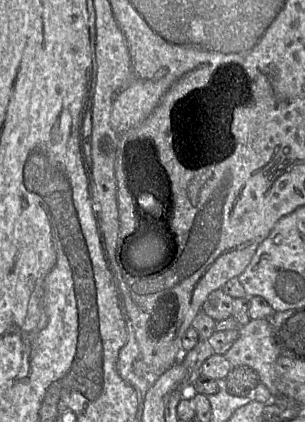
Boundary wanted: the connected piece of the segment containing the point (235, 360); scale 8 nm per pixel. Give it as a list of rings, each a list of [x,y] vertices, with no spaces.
[[[250,319],[247,324],[241,326],[238,338],[224,354],[232,367],[246,365],[253,368],[259,375],[260,382],[269,389],[272,396],[280,394],[275,386],[275,363],[279,356],[268,319]]]

